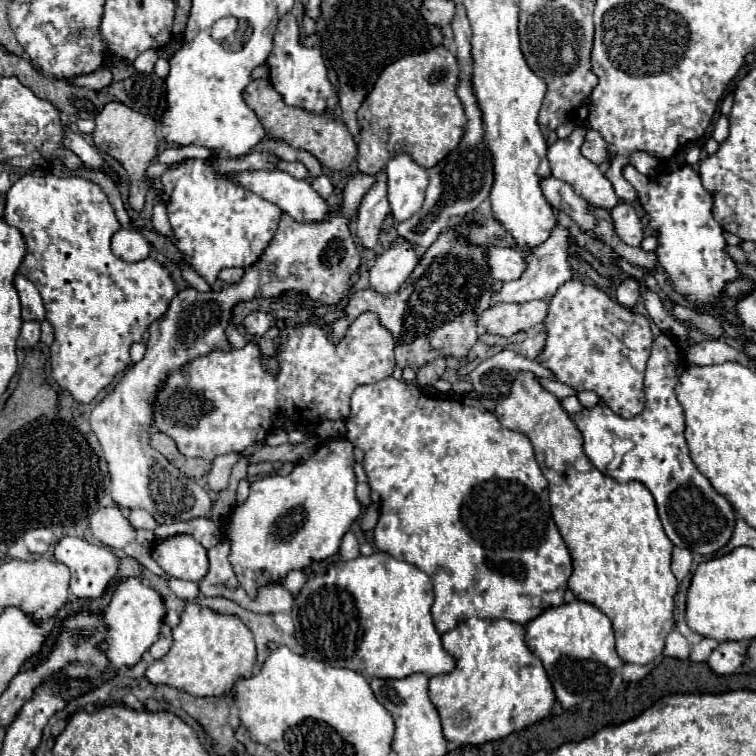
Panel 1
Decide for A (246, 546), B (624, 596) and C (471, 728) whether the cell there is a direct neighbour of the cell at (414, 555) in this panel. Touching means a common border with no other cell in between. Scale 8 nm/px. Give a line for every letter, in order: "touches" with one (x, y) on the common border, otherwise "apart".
A: touches (350, 441)
B: touches (546, 490)
C: touches (486, 618)

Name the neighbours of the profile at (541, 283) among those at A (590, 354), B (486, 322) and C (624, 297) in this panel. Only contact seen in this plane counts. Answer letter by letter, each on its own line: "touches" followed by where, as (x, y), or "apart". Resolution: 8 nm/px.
A: touches (561, 284)
B: touches (517, 303)
C: apart

